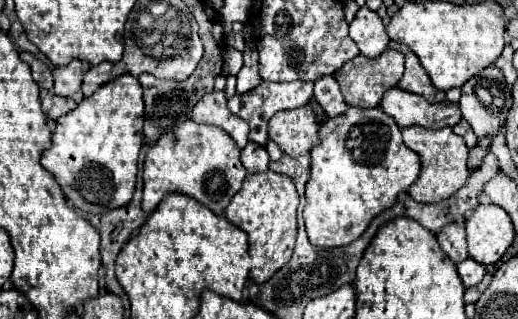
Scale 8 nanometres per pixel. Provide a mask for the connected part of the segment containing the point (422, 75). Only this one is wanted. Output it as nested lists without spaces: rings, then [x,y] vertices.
[[[390,41],[388,47],[404,53],[404,57],[406,57],[406,71],[404,71],[404,77],[400,79],[400,83],[398,83],[400,89],[404,89],[408,93],[422,95],[430,103],[440,103],[440,101],[446,99],[446,93],[438,91],[430,83],[430,77],[428,77],[426,69],[418,63],[418,57],[414,55],[414,51],[408,51],[408,47],[404,47],[402,43],[394,43],[394,41]]]

